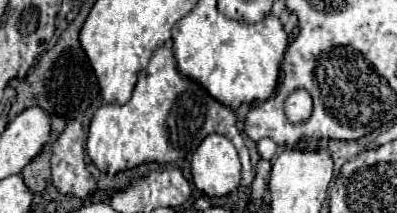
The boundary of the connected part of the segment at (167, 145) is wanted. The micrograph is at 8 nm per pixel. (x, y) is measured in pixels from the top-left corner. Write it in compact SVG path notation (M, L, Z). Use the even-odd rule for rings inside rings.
M161 45L155 49L149 67L139 75L131 101L125 105L101 105L95 111L87 135L87 155L101 171L117 173L145 161L169 163L185 159L209 133L221 133L233 141L243 165L241 187L249 187L253 183L253 167L235 125L235 111L213 99L197 81L181 75L171 45Z

